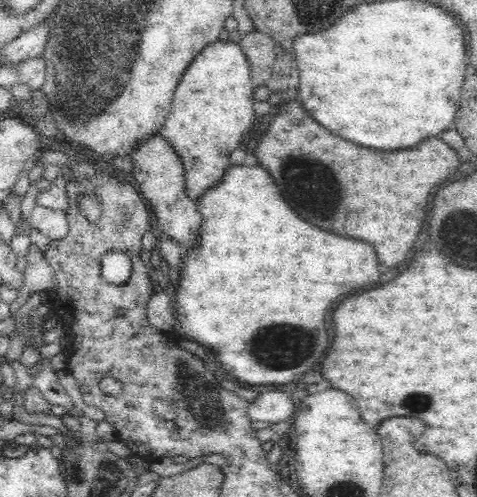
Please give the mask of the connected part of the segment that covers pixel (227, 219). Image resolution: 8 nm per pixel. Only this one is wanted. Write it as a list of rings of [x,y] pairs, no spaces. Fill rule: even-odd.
[[[260,164],[252,165],[231,165],[224,172],[222,180],[196,201],[198,210],[202,215],[200,224],[200,248],[186,250],[184,254],[183,264],[181,267],[180,281],[176,292],[176,318],[177,333],[184,339],[185,343],[190,345],[190,338],[196,340],[194,344],[202,344],[206,348],[210,348],[216,356],[216,362],[222,367],[225,373],[228,372],[232,378],[237,378],[238,382],[246,387],[248,384],[255,385],[274,385],[286,384],[296,380],[296,376],[300,376],[302,372],[310,370],[312,364],[316,364],[328,350],[328,332],[326,332],[326,314],[328,308],[336,302],[334,296],[342,296],[348,294],[350,290],[358,290],[364,286],[370,286],[374,282],[378,282],[380,278],[380,270],[378,270],[378,258],[376,252],[370,244],[360,242],[360,240],[348,240],[344,236],[336,236],[330,232],[324,232],[312,224],[308,224],[306,220],[302,220],[290,206],[288,202],[284,202],[284,198],[280,196],[280,190],[276,188],[276,181],[272,175]]]

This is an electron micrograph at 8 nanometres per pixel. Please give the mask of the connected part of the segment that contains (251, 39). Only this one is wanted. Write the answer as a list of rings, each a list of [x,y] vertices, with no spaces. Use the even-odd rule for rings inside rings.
[[[255,30],[244,34],[239,40],[239,46],[249,62],[253,88],[266,85],[272,76],[276,58],[275,44],[272,38]]]

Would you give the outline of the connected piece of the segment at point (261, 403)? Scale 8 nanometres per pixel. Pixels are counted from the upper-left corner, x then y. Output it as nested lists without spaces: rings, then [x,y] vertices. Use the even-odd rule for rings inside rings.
[[[280,389],[259,393],[254,402],[247,408],[247,415],[251,422],[282,422],[289,421],[294,410],[292,399],[288,392]]]

